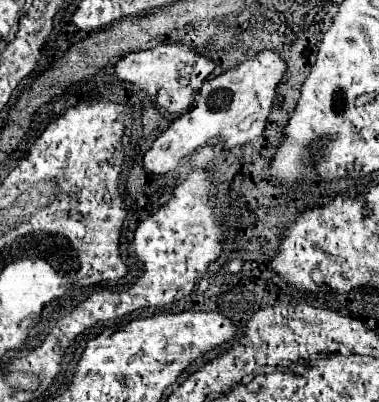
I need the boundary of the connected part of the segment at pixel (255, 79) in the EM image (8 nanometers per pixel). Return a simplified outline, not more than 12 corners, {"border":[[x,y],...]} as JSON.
{"border":[[263,50],[205,80],[145,152],[165,176],[213,138],[263,134],[285,64]]}

